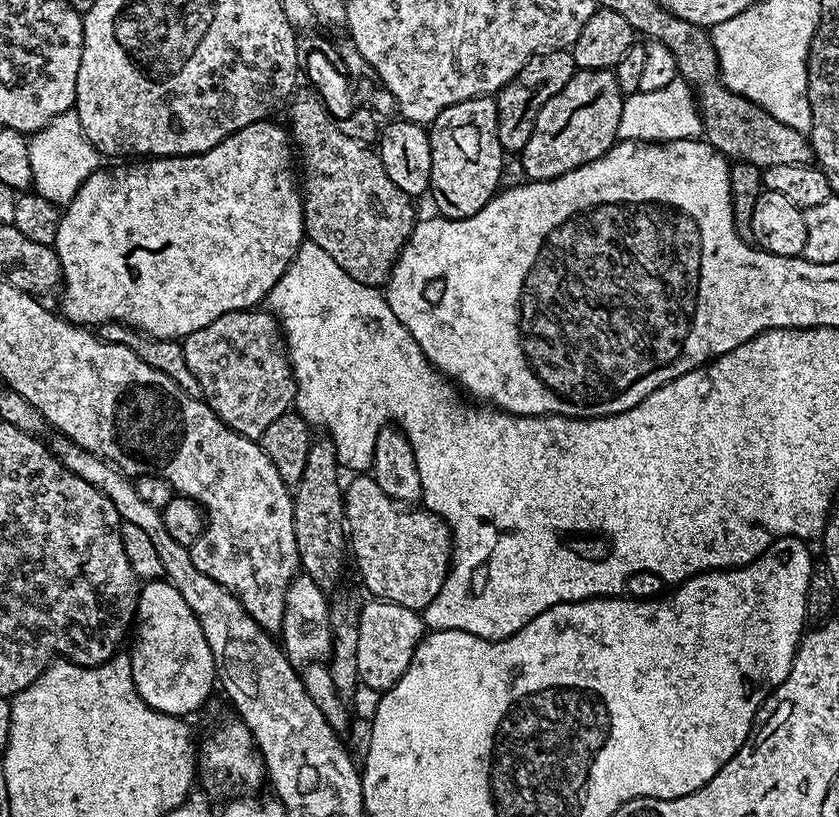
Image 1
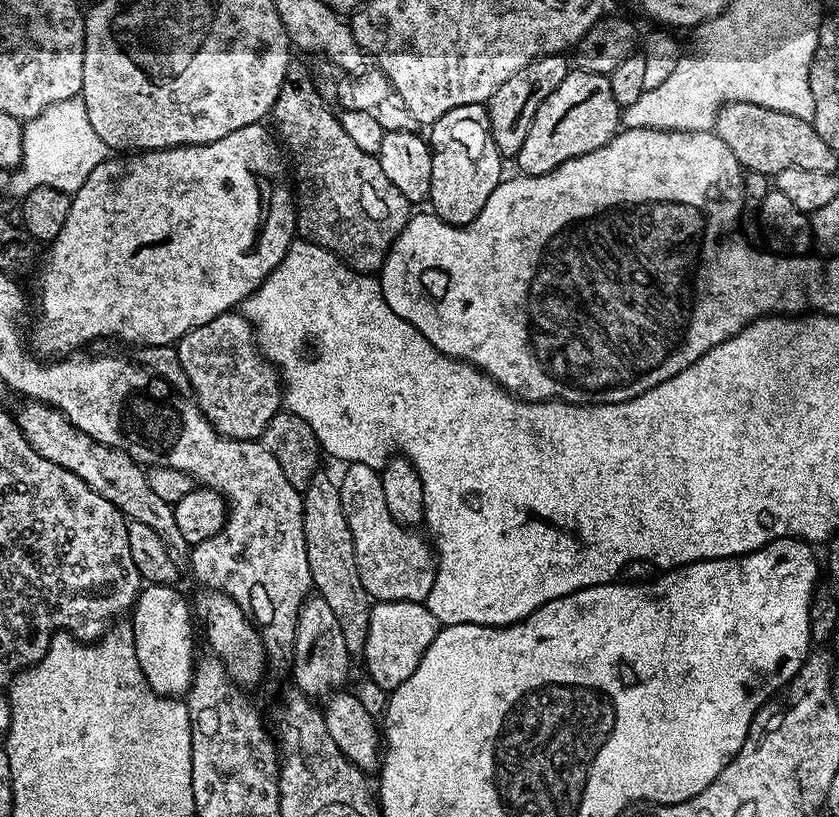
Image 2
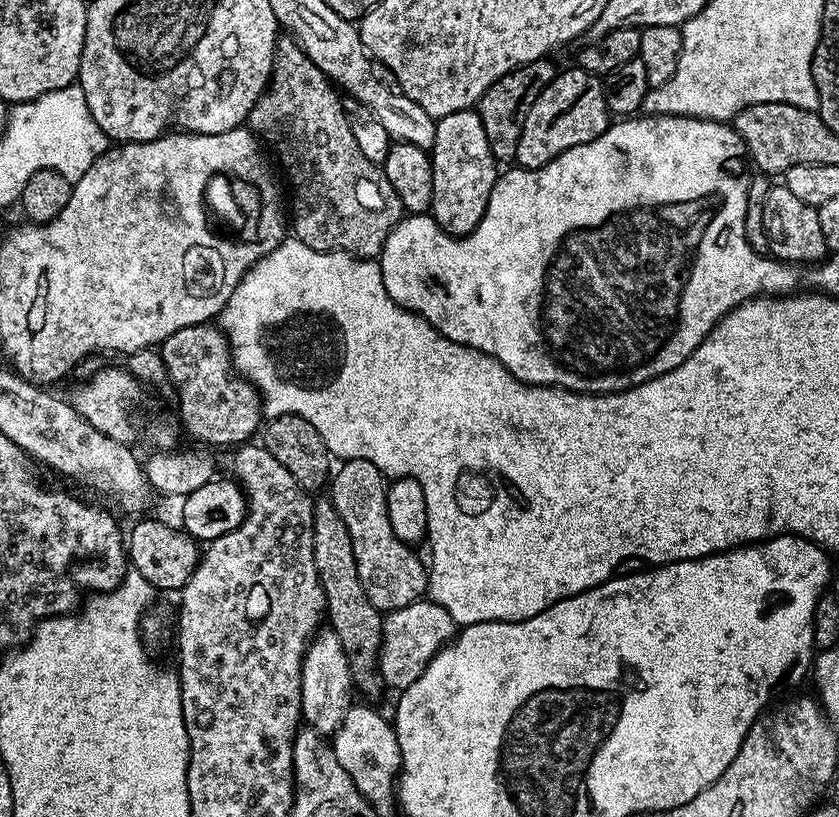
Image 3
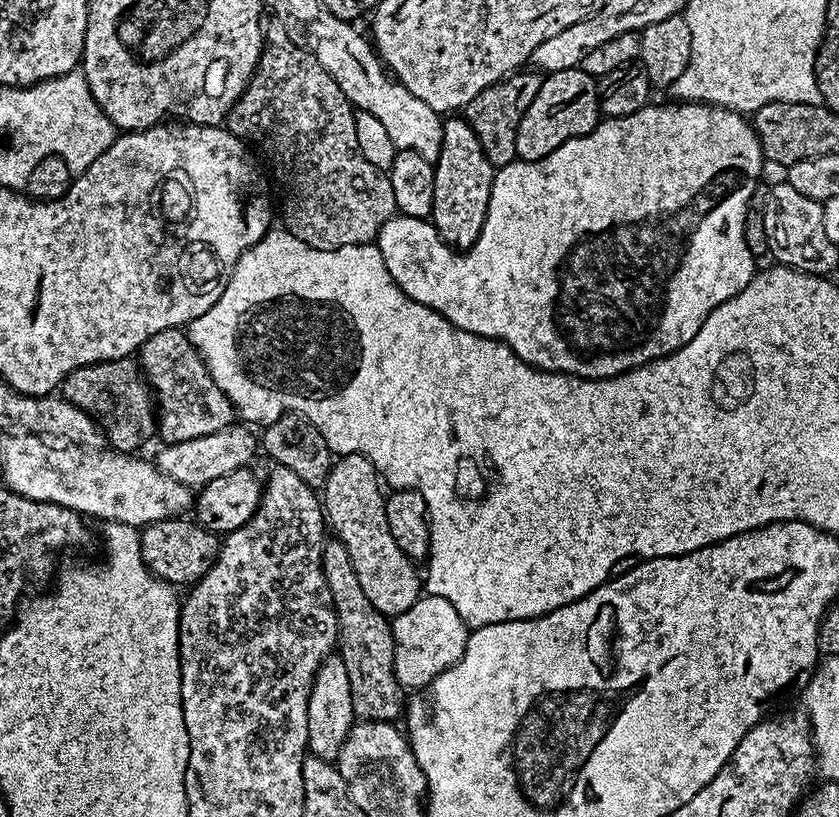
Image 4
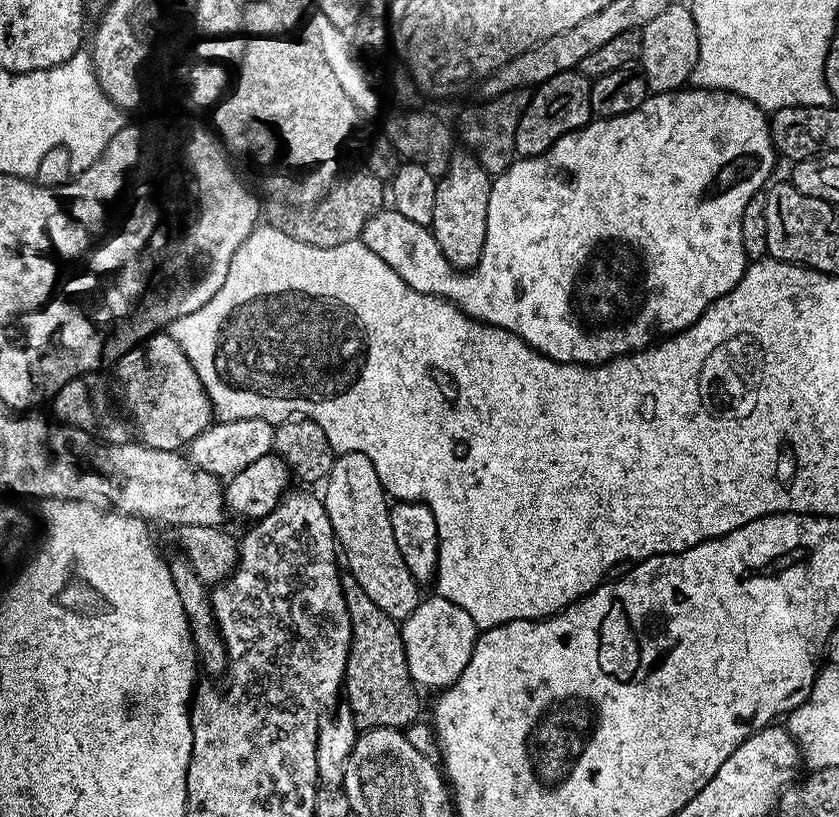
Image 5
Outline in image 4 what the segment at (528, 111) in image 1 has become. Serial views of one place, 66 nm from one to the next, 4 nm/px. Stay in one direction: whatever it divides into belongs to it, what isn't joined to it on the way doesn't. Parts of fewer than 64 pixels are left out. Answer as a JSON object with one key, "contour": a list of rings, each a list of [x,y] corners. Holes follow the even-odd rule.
{"contour":[[[517,70],[497,84],[482,90],[482,94],[470,98],[468,105],[462,109],[462,119],[470,126],[470,130],[474,130],[478,146],[482,148],[482,154],[493,169],[506,166],[517,159],[518,122],[522,122],[522,114],[526,114],[530,102],[534,102],[534,94],[538,94],[543,81],[544,76],[535,70]]]}

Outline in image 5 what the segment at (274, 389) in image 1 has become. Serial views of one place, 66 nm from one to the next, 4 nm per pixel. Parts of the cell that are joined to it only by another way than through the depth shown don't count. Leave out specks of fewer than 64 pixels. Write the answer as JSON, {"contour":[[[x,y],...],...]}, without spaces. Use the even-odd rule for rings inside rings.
{"contour":[[[161,330],[123,352],[115,361],[116,384],[120,387],[118,400],[124,403],[127,419],[138,435],[139,443],[147,444],[154,450],[180,452],[202,430],[213,423],[213,397],[202,386],[190,358],[174,342],[167,331]]]}

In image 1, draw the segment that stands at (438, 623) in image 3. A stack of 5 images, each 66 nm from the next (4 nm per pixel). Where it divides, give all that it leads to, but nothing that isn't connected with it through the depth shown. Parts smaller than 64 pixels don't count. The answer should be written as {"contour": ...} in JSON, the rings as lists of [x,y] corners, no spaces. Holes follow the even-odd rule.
{"contour":[[[372,598],[369,601],[368,605],[365,603],[361,607],[360,621],[358,622],[358,658],[356,659],[358,680],[359,683],[373,688],[375,692],[383,694],[396,685],[398,678],[402,678],[402,674],[406,674],[406,670],[414,658],[414,650],[426,635],[426,625],[423,615],[415,608],[407,608],[389,600]]]}

